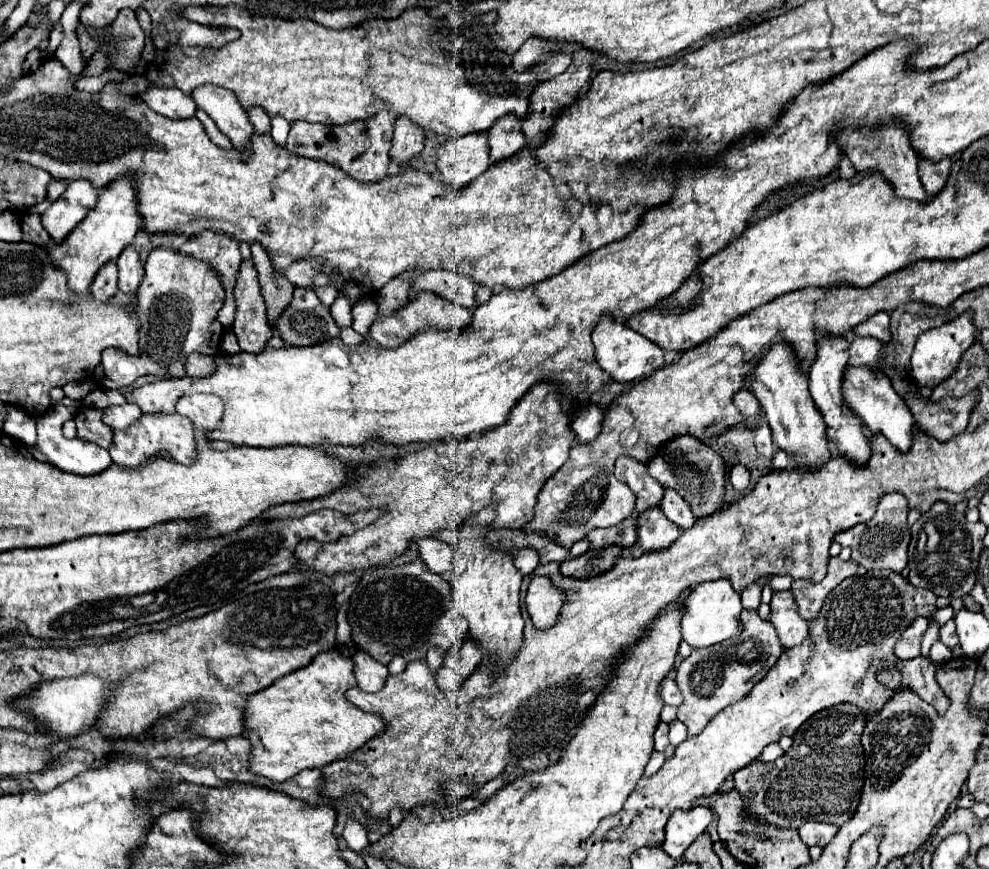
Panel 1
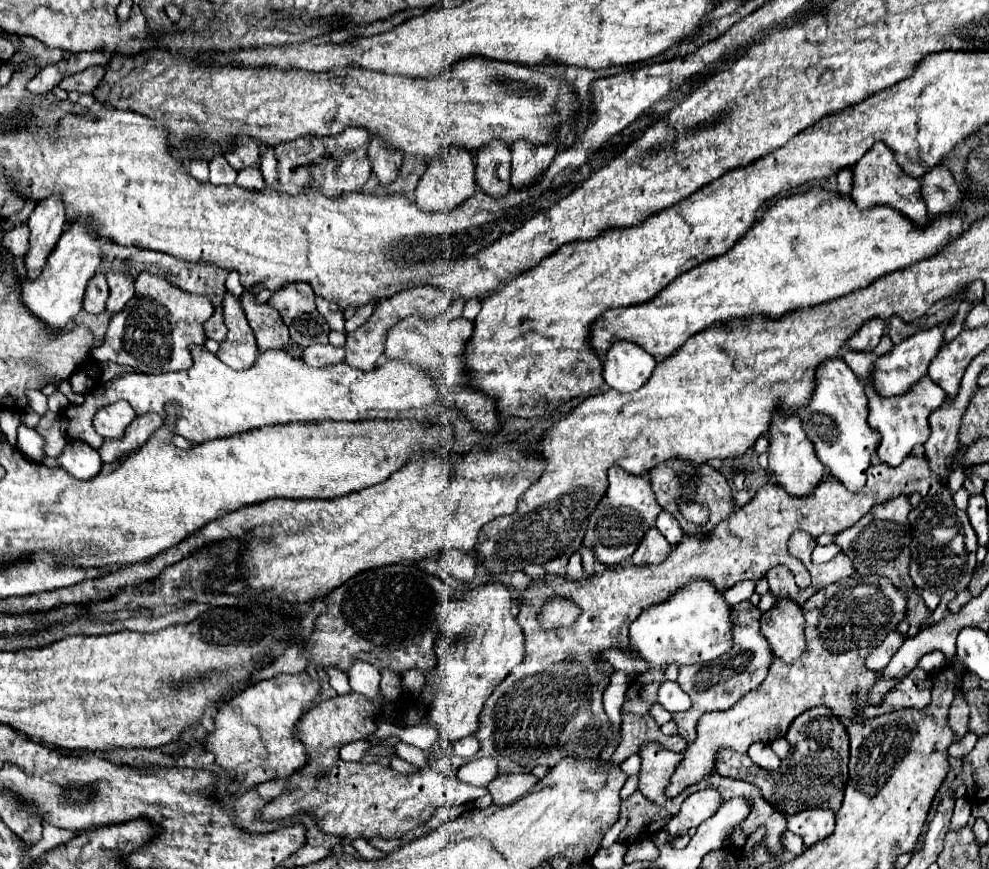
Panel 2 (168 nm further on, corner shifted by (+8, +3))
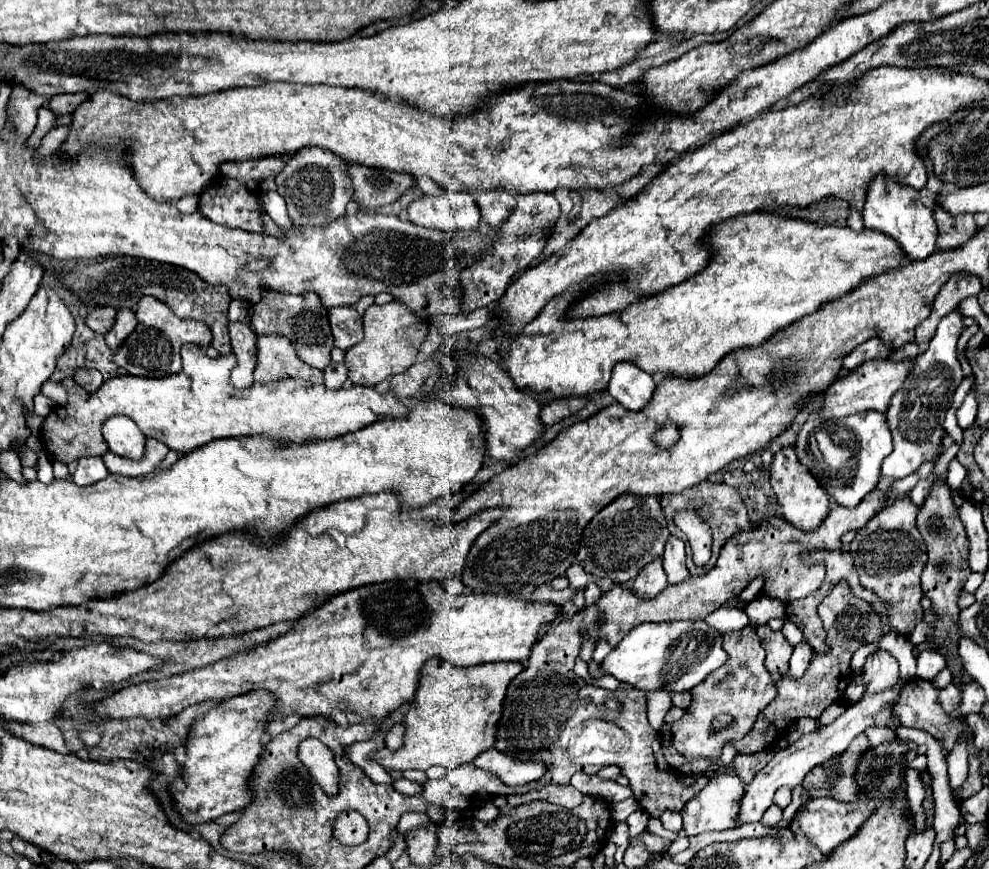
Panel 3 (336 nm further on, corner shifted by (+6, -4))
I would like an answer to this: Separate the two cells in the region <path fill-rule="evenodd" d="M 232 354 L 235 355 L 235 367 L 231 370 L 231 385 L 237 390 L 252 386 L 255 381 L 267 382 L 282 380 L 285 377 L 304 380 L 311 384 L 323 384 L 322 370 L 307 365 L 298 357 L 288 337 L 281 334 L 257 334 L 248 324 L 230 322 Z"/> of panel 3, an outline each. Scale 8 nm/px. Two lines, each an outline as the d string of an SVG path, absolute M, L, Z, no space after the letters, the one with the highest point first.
M230 322L232 354L235 355L235 367L231 370L231 385L237 390L252 386L253 374L257 363L257 333L248 324Z
M257 334L256 348L255 381L277 381L293 377L311 384L323 384L322 370L304 363L288 337L281 334Z

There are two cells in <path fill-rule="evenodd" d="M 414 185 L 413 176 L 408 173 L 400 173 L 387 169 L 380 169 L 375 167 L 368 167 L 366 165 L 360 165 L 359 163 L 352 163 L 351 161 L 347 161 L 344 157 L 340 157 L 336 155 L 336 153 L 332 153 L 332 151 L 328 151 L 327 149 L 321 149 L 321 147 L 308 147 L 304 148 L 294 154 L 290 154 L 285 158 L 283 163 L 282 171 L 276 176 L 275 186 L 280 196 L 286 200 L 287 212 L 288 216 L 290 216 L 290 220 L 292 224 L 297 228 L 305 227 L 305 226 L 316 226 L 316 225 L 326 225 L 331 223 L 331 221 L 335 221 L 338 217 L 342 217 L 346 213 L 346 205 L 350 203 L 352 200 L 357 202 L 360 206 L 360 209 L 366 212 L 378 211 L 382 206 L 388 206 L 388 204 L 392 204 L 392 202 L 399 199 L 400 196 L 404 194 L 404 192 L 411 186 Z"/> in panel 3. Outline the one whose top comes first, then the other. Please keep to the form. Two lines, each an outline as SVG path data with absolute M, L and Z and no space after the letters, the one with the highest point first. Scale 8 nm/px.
M321 147L304 148L285 158L275 186L286 200L288 216L295 227L326 225L345 215L355 190L348 174L352 165L351 161Z
M353 163L348 174L354 184L353 200L366 212L388 206L414 185L413 176Z

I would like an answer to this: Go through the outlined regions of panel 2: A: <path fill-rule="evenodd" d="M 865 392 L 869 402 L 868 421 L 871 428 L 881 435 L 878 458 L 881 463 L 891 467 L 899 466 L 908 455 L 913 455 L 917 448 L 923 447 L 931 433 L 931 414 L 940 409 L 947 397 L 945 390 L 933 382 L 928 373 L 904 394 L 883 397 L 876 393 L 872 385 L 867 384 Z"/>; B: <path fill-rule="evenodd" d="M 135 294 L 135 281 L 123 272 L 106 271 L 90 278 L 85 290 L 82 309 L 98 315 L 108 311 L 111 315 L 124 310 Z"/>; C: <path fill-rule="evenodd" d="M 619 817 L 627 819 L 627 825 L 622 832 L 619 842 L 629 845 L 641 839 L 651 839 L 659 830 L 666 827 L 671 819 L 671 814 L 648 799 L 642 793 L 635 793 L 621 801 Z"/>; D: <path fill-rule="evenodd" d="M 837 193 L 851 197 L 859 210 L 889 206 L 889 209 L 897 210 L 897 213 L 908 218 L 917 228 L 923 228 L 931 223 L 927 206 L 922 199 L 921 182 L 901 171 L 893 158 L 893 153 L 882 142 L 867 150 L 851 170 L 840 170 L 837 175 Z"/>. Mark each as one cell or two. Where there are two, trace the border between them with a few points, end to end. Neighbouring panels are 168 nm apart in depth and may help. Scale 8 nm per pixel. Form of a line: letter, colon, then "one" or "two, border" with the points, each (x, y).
A: one
B: two, border (104, 273), (108, 287), (108, 296), (105, 302), (106, 310)
C: one
D: two, border (851, 170), (852, 183), (851, 196)

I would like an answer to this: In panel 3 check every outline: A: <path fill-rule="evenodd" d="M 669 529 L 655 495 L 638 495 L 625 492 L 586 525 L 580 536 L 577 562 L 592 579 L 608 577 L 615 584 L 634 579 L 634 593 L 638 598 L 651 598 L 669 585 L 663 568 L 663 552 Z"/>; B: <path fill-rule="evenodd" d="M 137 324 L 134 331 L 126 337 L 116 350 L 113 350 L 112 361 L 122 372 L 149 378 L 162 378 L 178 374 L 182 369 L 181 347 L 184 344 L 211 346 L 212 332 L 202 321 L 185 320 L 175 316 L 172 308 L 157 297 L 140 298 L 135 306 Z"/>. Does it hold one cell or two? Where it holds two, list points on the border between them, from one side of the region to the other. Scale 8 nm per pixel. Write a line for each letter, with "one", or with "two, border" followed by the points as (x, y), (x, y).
A: two, border (662, 558), (660, 556), (653, 558), (634, 578)
B: one

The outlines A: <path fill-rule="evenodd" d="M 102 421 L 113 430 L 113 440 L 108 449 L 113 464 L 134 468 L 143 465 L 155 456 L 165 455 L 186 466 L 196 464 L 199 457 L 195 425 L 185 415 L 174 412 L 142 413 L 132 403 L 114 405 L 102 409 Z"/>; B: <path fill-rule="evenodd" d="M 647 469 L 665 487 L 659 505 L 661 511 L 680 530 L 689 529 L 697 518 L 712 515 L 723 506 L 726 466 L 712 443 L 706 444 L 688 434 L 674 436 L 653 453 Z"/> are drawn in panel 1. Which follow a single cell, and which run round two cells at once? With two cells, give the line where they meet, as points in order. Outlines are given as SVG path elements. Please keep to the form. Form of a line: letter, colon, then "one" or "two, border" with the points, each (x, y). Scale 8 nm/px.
A: two, border (143, 414), (125, 428), (113, 430)
B: two, border (665, 488), (673, 488), (683, 498), (696, 518)

